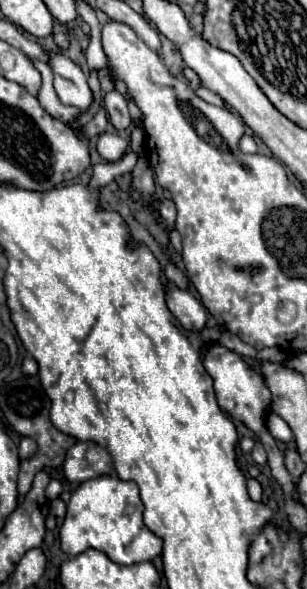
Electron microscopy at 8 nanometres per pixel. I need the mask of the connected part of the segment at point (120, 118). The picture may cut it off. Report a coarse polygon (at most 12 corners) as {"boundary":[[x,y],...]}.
{"boundary":[[120,92],[104,96],[108,120],[116,130],[132,126],[128,104]]}

